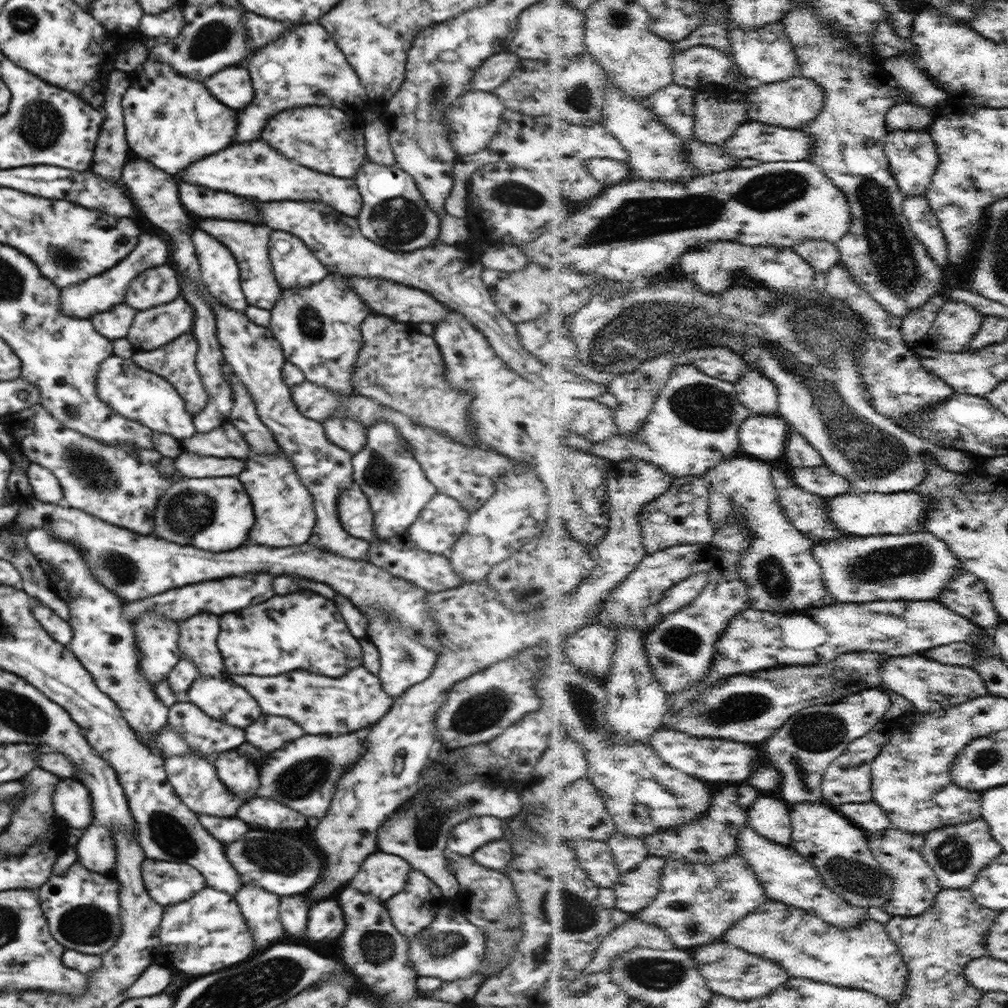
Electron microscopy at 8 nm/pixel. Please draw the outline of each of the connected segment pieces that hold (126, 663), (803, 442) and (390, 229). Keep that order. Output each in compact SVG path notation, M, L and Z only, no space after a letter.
M35 528L25 536L28 550L38 559L55 591L68 605L70 620L67 622L74 631L68 651L72 651L90 673L96 687L118 705L139 741L149 744L147 736L161 732L167 725L169 707L158 699L154 685L139 672L136 628L135 623L130 623L123 615L125 601L96 580L75 544L56 538L49 528Z
M793 429L784 456L791 464L791 468L814 468L826 465L821 450L818 450L817 447L815 447L800 431Z
M366 158L354 177L362 208L356 217L361 233L372 242L394 252L408 252L430 246L439 236L441 220L422 198L414 178L398 166L375 164Z

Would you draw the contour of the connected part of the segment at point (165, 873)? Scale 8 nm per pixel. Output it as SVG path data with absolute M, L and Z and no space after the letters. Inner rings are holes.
M146 857L141 866L148 896L162 906L190 900L207 887L202 873L184 863Z

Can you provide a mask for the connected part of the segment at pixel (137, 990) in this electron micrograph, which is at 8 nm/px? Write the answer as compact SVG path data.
M152 964L130 988L124 990L124 995L127 999L135 999L160 994L170 984L172 971L170 967Z

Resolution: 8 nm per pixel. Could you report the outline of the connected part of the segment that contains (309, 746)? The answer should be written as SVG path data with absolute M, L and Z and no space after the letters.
M348 733L330 738L330 736L310 736L310 734L306 734L304 738L298 738L292 744L280 748L280 750L274 750L272 754L268 754L268 758L262 764L258 765L260 786L256 789L257 796L272 798L306 817L324 818L329 811L338 779L348 766L352 766L356 760L360 759L360 754L364 750L365 742L358 736L354 733Z

